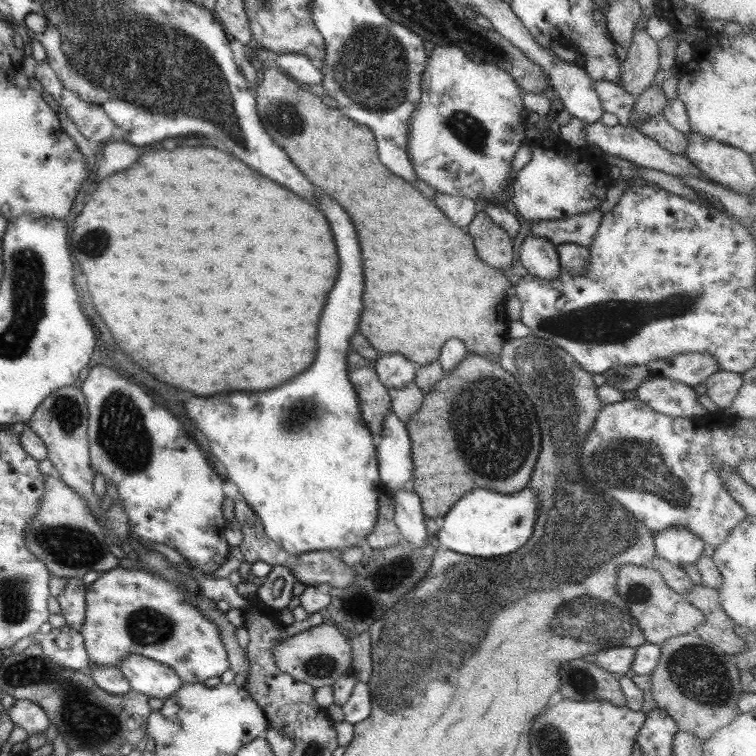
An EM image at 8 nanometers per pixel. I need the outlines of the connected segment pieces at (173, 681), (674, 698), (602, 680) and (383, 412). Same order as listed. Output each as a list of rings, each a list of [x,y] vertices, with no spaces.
[[[131,654],[124,657],[120,662],[116,663],[116,666],[129,680],[132,690],[152,698],[168,698],[182,684],[180,677],[172,668],[139,654]]]
[[[696,632],[674,636],[659,646],[660,662],[650,674],[653,682],[652,696],[658,708],[664,709],[671,716],[680,731],[693,734],[704,745],[717,730],[732,723],[739,715],[738,701],[742,694],[742,686],[733,655],[726,654],[715,644],[702,640]]]
[[[572,660],[562,664],[560,670],[562,688],[560,694],[564,694],[570,700],[602,699],[611,702],[617,707],[624,707],[627,698],[623,694],[619,683],[619,677],[596,663],[582,660]]]
[[[354,350],[347,355],[348,376],[357,392],[364,424],[375,439],[380,438],[386,415],[391,412],[391,396],[381,382],[372,362]]]

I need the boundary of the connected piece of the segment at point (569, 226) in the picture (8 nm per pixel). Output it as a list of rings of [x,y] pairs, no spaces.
[[[594,209],[567,219],[533,220],[529,224],[524,223],[524,231],[541,236],[554,246],[580,244],[590,248],[602,217],[602,211]]]

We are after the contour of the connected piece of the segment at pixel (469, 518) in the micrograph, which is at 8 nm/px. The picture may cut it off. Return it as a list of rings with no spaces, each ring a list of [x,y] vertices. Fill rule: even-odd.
[[[478,488],[466,494],[462,500],[440,520],[437,533],[441,546],[466,556],[503,556],[515,553],[532,534],[536,524],[537,494],[524,488],[516,494],[503,495]]]

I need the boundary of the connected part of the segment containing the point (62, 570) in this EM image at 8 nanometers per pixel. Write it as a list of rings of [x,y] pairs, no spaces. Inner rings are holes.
[[[55,473],[45,480],[40,508],[36,516],[25,524],[23,539],[26,548],[44,563],[52,577],[82,578],[90,571],[104,573],[118,567],[120,553],[106,530],[98,525],[84,499]]]

